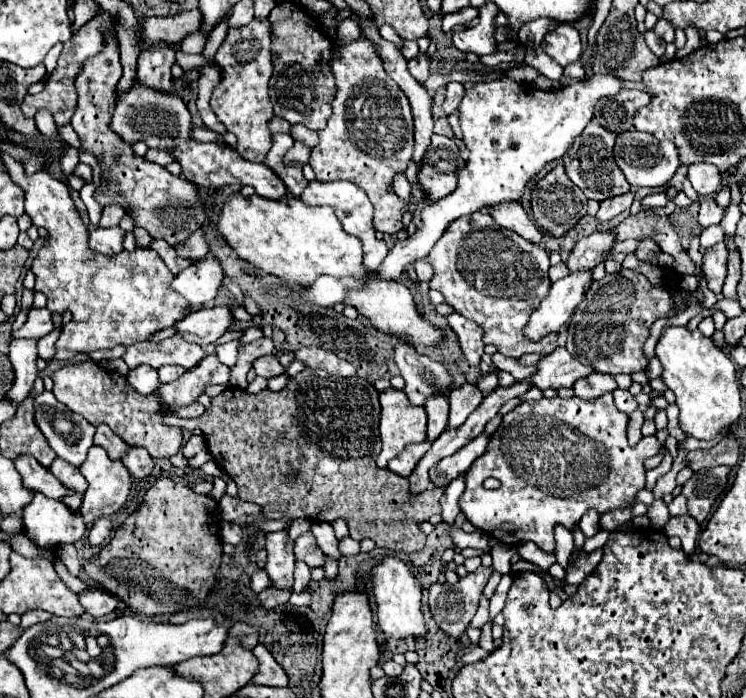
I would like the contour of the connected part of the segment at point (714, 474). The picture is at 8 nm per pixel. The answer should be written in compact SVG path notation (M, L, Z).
M716 466L710 470L694 472L692 478L682 486L682 494L688 498L688 514L700 524L722 496L728 486L730 466Z

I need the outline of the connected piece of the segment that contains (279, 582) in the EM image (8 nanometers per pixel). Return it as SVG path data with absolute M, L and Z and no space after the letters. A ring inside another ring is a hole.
M270 532L266 536L266 550L268 550L268 562L264 566L270 586L278 590L292 590L294 584L294 552L292 552L292 540L288 538L288 532Z

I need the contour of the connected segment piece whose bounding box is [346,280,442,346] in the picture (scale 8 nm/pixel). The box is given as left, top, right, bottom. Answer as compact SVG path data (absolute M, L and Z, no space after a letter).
M372 280L372 282L368 282L368 286L364 290L350 292L348 298L346 298L346 304L354 306L360 314L370 318L374 328L378 328L382 332L388 332L388 334L400 334L400 338L404 342L412 344L412 346L420 346L420 344L422 346L434 346L442 340L442 332L418 314L412 292L402 282Z

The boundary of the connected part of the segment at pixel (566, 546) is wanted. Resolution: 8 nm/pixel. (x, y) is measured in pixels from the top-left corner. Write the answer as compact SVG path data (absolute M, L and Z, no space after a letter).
M556 524L556 526L554 526L554 538L556 538L556 550L554 550L554 552L556 552L556 560L558 560L558 564L560 564L562 568L566 568L568 558L570 558L572 550L574 550L572 532L570 532L566 526Z

